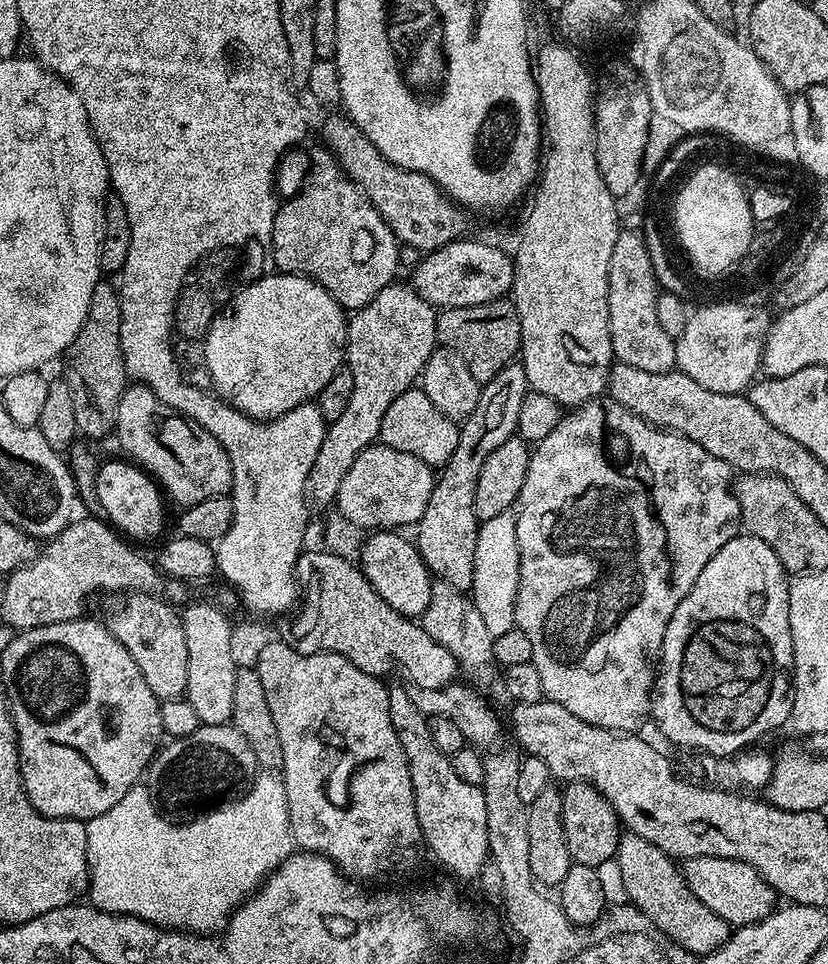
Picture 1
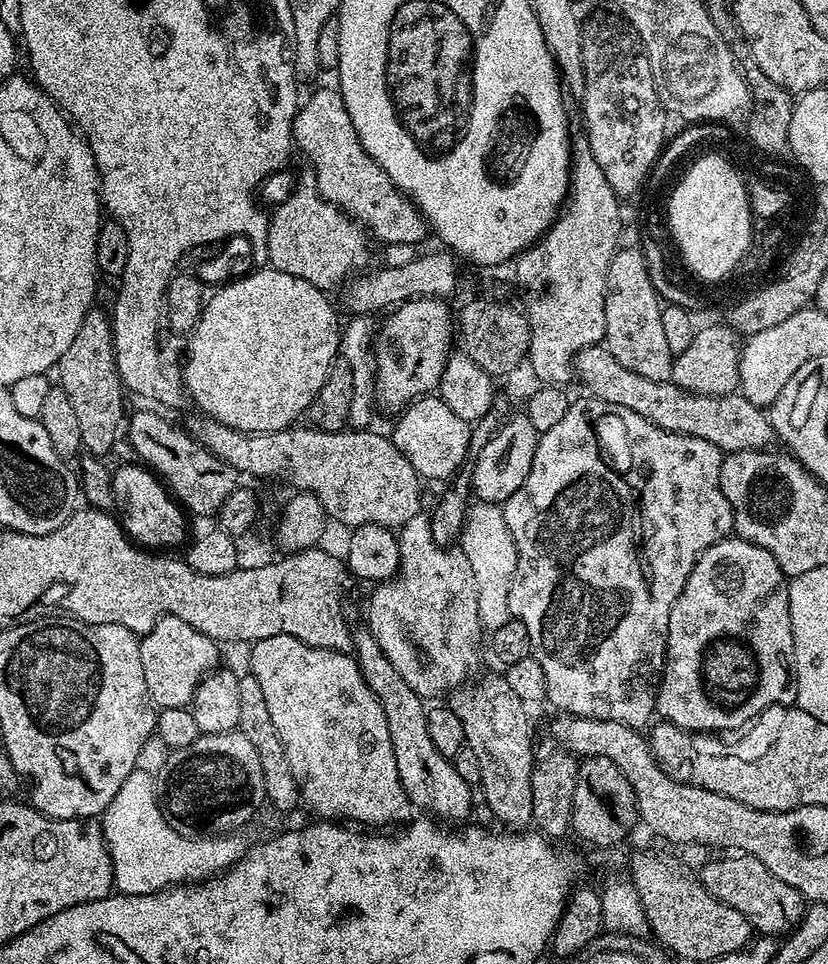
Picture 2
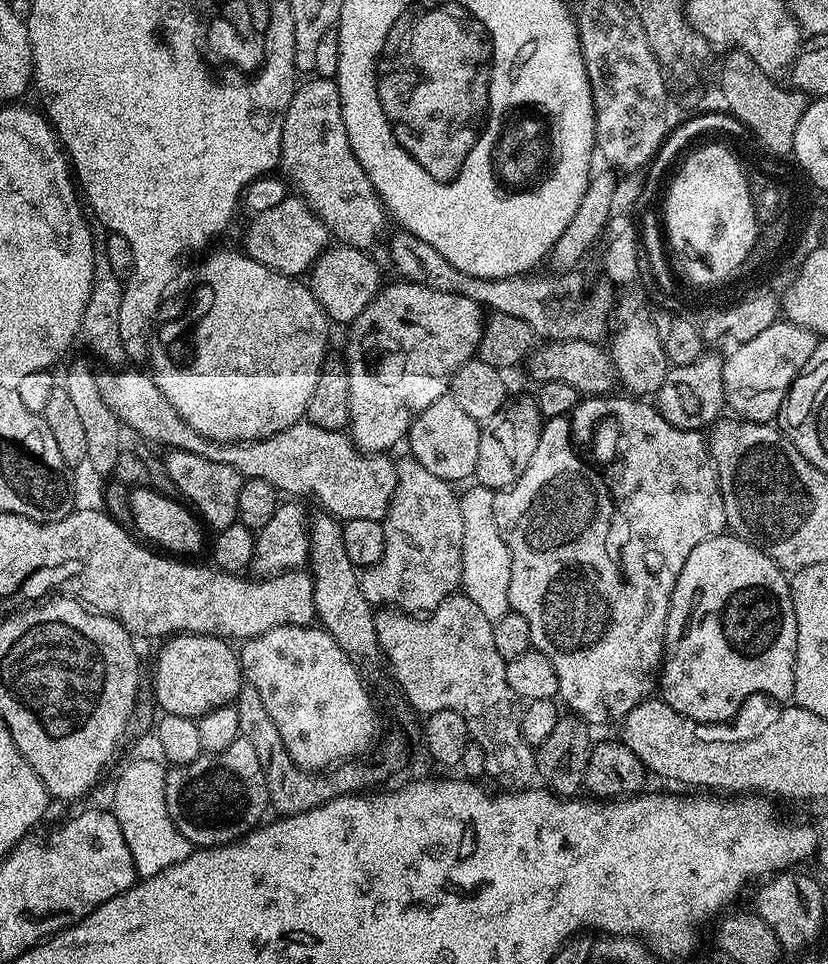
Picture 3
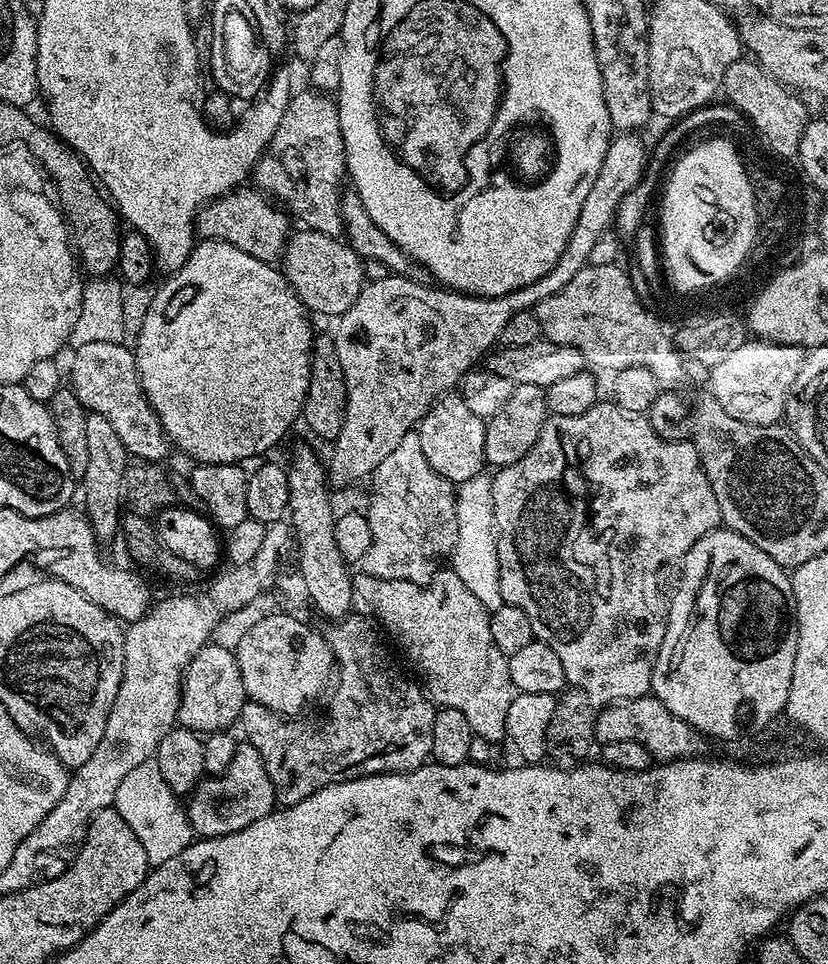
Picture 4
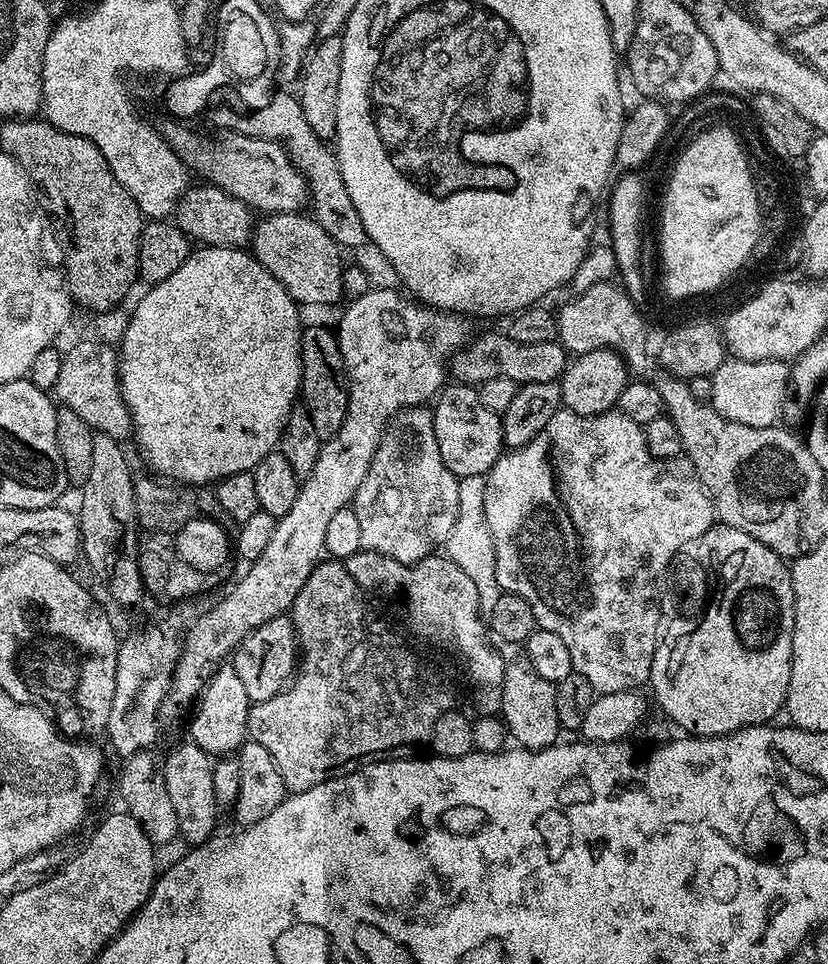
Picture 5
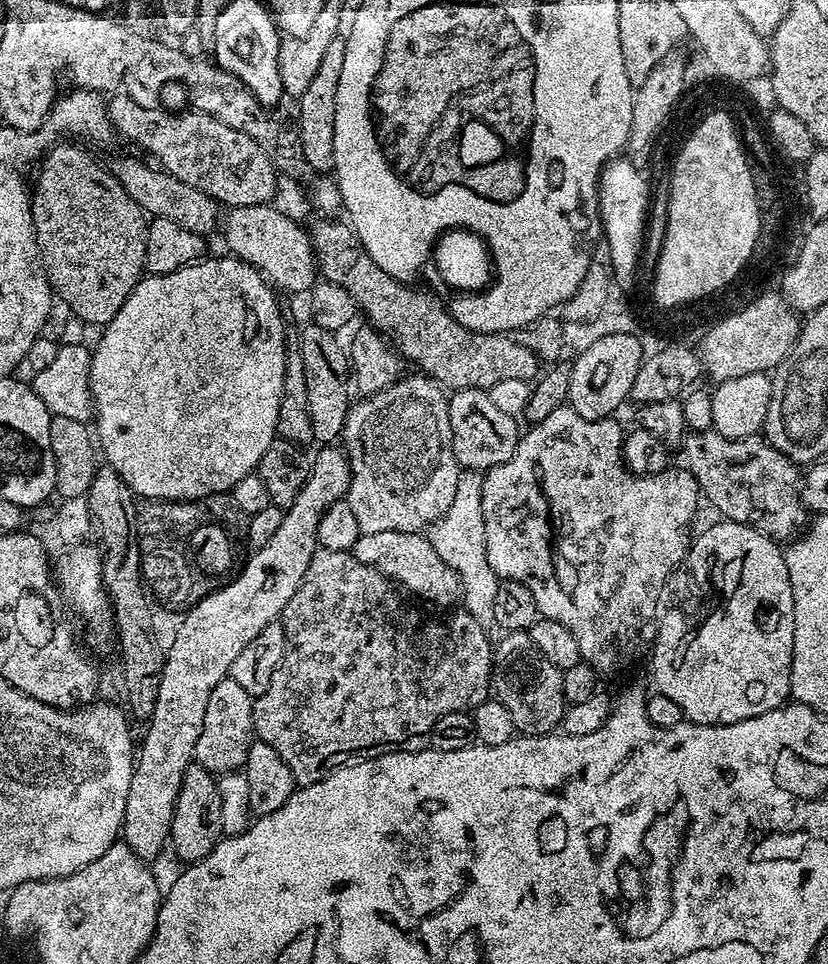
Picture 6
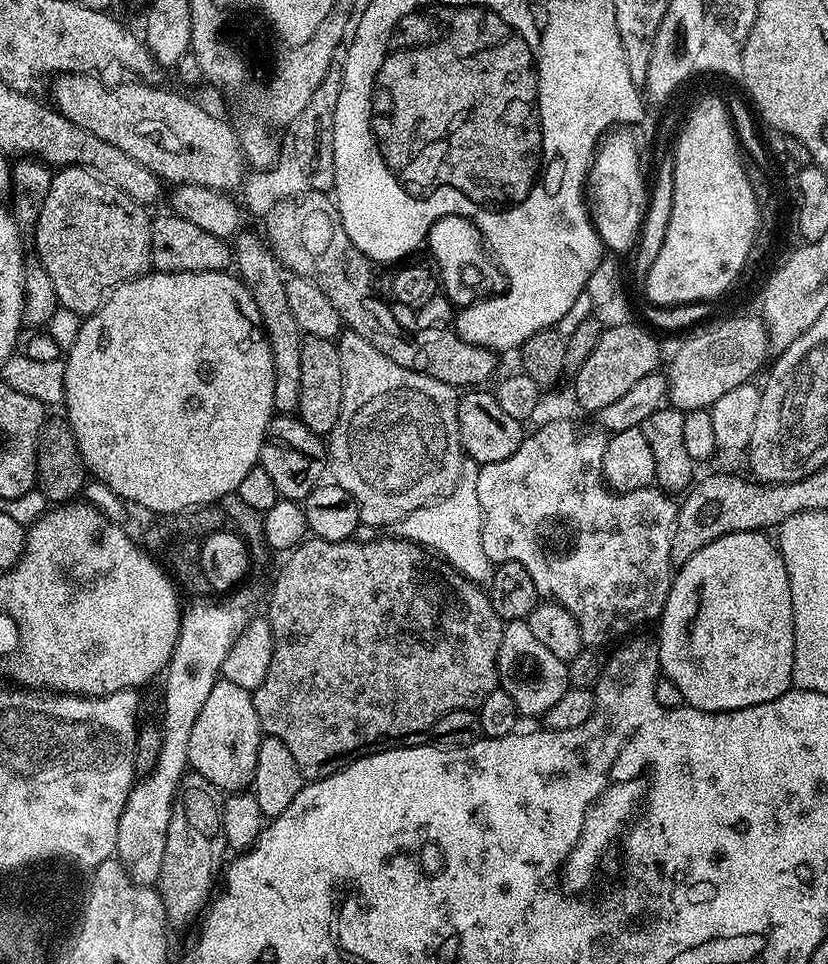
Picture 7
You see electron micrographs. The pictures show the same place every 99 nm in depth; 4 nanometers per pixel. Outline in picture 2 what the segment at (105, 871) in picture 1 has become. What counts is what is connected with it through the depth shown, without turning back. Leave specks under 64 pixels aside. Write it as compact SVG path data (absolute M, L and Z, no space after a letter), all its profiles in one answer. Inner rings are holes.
M151 771L132 772L130 778L122 782L118 794L114 794L114 802L106 806L98 823L112 859L112 882L120 894L154 894L177 884L203 882L217 875L229 861L241 860L246 851L246 843L240 834L227 837L228 860L217 837L174 830L174 826L162 818L162 810L156 801L156 781Z

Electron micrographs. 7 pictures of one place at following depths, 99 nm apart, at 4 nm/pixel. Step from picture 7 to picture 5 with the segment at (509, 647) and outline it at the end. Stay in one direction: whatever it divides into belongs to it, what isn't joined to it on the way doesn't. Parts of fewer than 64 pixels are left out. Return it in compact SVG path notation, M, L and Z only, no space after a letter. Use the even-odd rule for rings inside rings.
M526 662L509 663L504 670L502 702L499 715L508 727L508 735L521 748L549 748L561 739L562 729L558 722L556 685L542 678Z

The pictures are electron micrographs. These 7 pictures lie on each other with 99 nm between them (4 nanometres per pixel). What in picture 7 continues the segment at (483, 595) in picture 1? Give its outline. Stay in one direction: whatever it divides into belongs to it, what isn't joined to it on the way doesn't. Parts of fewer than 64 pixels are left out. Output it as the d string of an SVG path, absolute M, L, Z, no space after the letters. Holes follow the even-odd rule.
M465 458L460 467L460 477L451 494L437 500L435 504L427 504L425 508L408 514L402 522L402 536L409 542L433 548L442 559L448 560L450 567L460 571L457 573L463 579L470 580L477 586L484 586L492 579L494 565L490 558L486 558L486 550L482 550L484 515L478 502L480 469L481 465L475 460Z

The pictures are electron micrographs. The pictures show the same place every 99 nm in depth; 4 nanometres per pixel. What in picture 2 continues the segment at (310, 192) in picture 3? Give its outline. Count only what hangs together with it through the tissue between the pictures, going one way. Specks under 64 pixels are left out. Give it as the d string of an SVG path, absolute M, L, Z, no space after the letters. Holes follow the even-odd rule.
M335 87L318 89L305 104L303 101L297 107L292 138L314 170L320 196L363 224L375 239L376 236L380 239L381 245L410 242L420 246L430 236L428 222L415 202L390 182L386 170L382 170L382 166L366 154L362 142L358 142L354 122L350 122L342 94Z

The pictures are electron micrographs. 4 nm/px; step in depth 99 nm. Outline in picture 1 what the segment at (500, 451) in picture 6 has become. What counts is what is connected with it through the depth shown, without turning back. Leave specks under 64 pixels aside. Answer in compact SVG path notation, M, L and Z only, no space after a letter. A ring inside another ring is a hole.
M413 386L390 402L390 410L386 410L382 418L379 443L406 454L414 454L414 458L422 458L422 462L427 464L443 466L458 446L459 433L460 424L446 418L446 414L442 414L442 410L438 410L438 406L426 398L423 387Z

